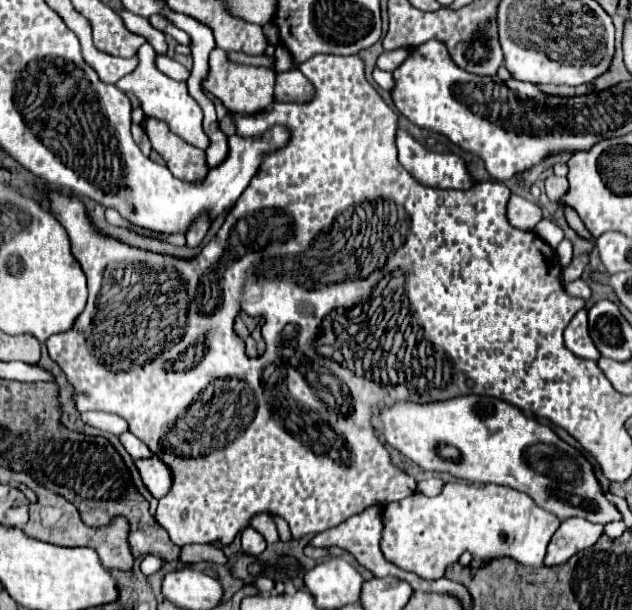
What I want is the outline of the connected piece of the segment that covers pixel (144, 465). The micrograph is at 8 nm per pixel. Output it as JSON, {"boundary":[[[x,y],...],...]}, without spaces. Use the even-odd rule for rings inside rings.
{"boundary":[[[152,456],[146,460],[136,460],[136,466],[142,474],[144,484],[152,492],[154,498],[162,498],[170,492],[172,486],[172,470],[168,464],[164,464],[160,458]]]}

